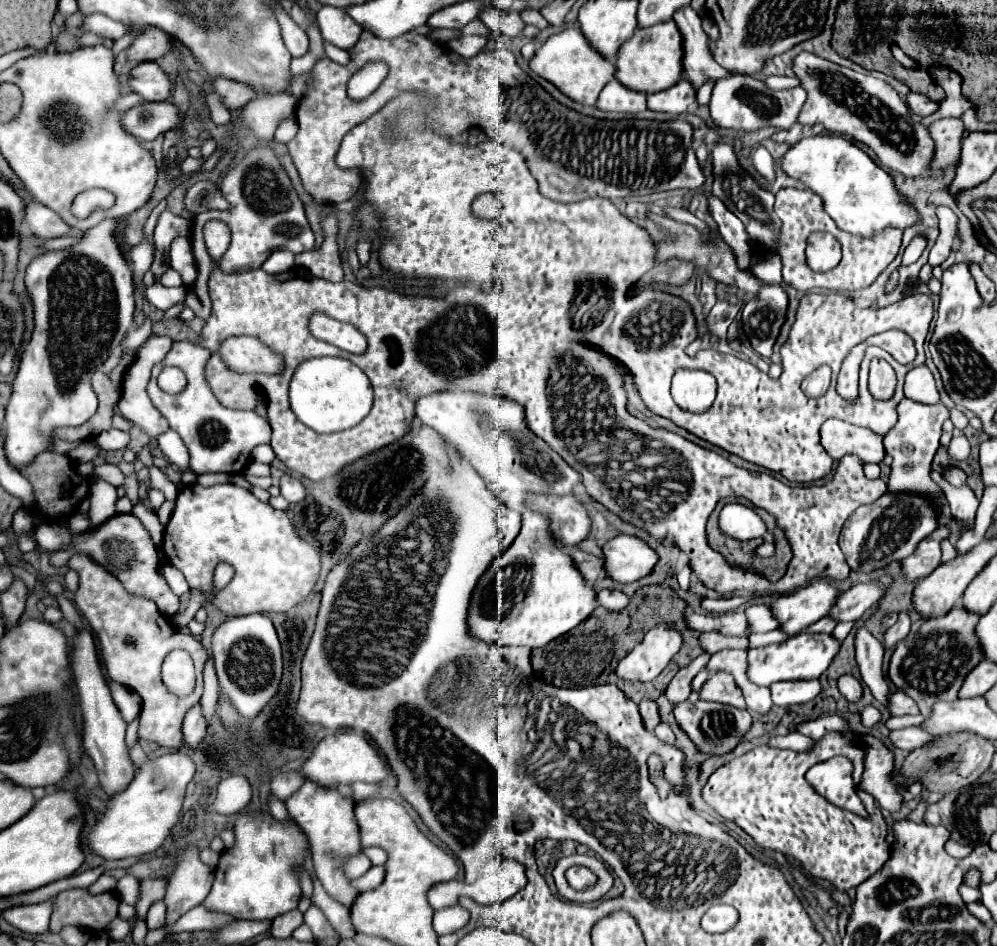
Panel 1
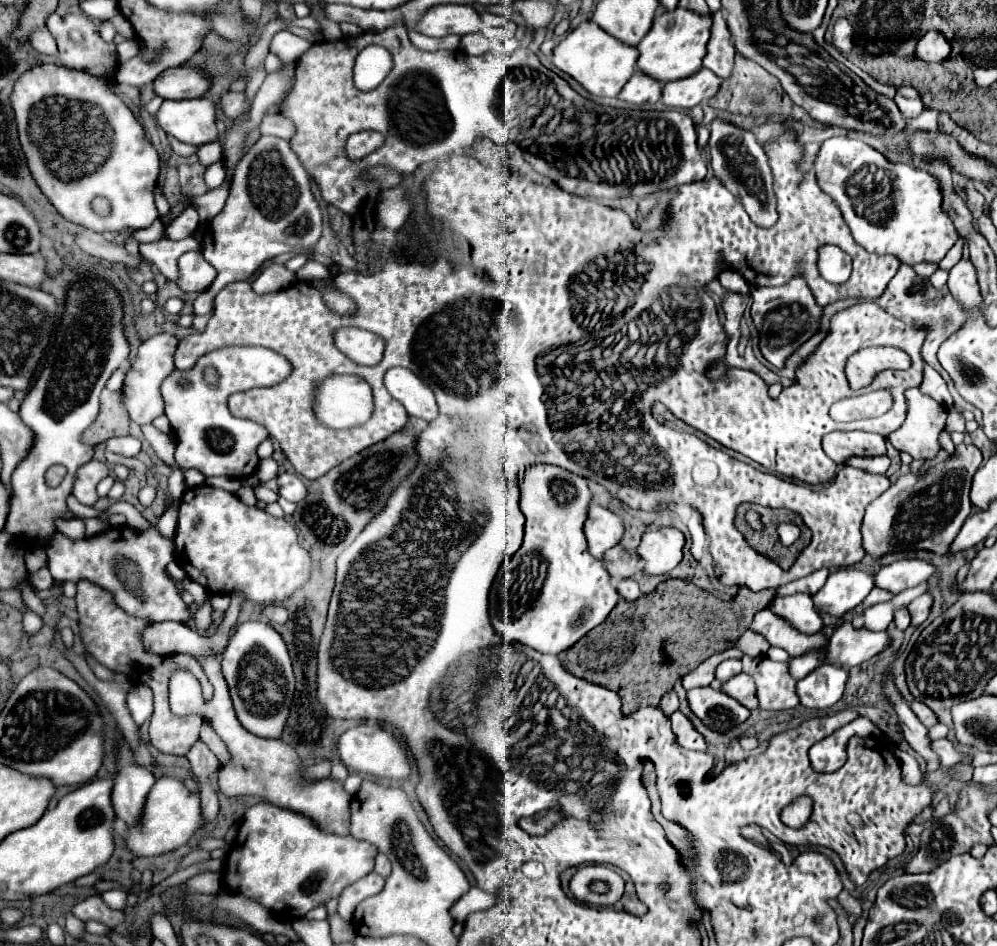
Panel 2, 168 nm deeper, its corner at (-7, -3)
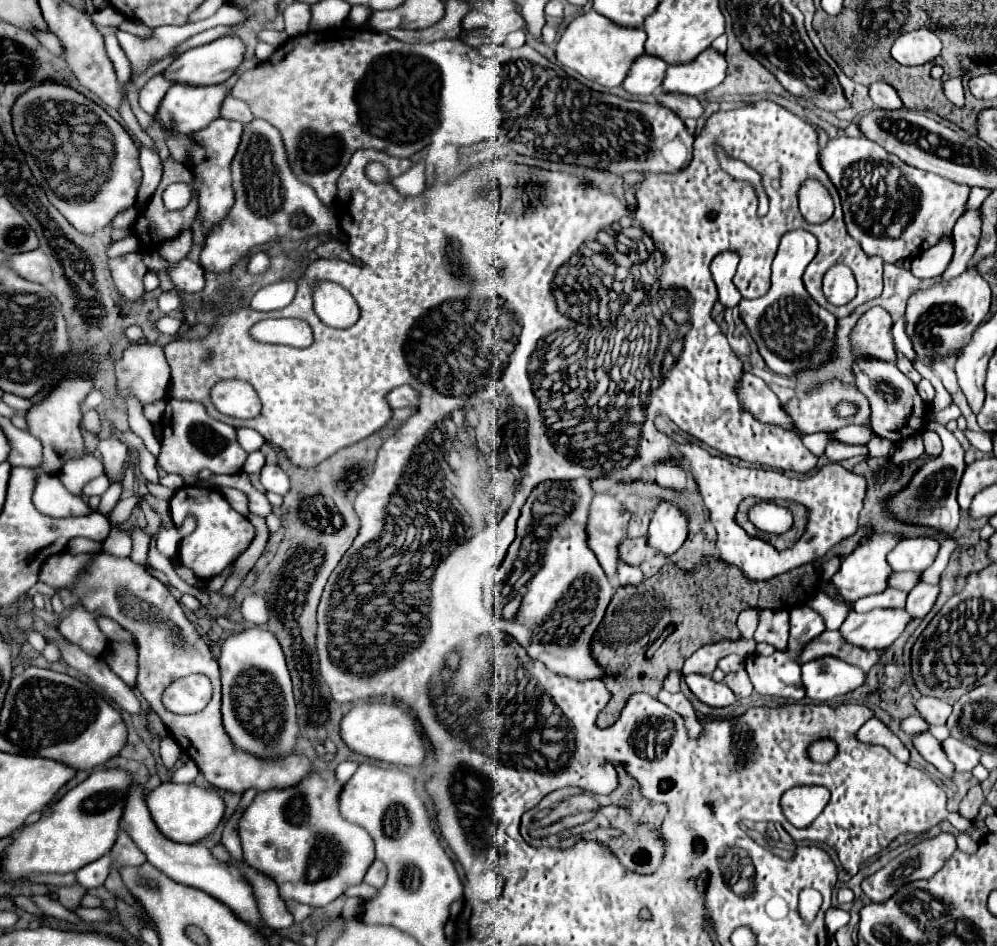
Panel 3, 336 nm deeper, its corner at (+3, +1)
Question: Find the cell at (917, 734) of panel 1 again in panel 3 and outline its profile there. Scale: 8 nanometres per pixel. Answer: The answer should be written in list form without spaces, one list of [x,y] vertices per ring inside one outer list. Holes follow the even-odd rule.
[[[947,738],[943,742],[943,750],[947,758],[955,764],[957,772],[971,772],[979,764],[979,758],[981,758],[981,752],[977,752],[973,746],[957,738]]]

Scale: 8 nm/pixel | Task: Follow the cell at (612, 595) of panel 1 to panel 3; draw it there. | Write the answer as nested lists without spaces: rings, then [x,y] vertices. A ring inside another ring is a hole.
[[[621,562],[619,568],[617,568],[617,580],[619,580],[621,586],[629,586],[629,584],[635,586],[635,584],[639,584],[643,580],[643,574],[641,574],[641,570],[637,566],[629,566],[629,564]]]

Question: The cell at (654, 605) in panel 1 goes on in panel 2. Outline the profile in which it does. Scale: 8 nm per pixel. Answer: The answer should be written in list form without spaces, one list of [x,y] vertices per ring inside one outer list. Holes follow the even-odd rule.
[[[665,580],[643,600],[621,600],[603,624],[565,652],[561,664],[581,680],[615,690],[623,698],[625,714],[641,706],[657,706],[683,674],[697,668],[711,654],[727,650],[729,640],[735,640],[747,630],[753,614],[771,604],[773,594],[775,590],[755,594],[749,588],[739,588],[735,600],[719,608],[719,598],[701,588],[685,580]],[[701,616],[707,616],[705,620],[713,616],[717,630],[711,630],[709,622],[703,624]]]

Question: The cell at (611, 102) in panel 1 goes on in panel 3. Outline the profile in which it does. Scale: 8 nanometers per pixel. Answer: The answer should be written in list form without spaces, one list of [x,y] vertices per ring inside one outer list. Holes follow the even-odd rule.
[[[639,56],[625,82],[623,82],[623,88],[629,92],[629,94],[637,94],[637,96],[647,96],[647,94],[653,94],[663,78],[665,78],[665,70],[667,70],[667,64],[665,60],[657,60],[657,56]]]

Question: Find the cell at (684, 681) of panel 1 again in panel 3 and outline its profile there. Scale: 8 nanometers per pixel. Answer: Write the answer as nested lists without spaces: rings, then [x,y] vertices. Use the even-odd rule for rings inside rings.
[[[741,638],[741,640],[719,640],[713,644],[707,644],[685,660],[683,674],[687,676],[687,674],[697,672],[697,674],[711,676],[721,658],[725,658],[727,654],[749,656],[755,652],[755,646],[757,646],[755,640],[745,640],[745,638]]]

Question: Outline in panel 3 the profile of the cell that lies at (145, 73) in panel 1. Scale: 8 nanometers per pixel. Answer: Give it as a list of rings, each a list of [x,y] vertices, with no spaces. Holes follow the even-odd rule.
[[[221,36],[205,46],[197,46],[187,50],[183,56],[175,58],[167,70],[165,76],[175,80],[175,82],[183,82],[183,84],[193,84],[193,86],[211,86],[211,84],[221,84],[225,80],[229,80],[237,68],[243,64],[243,56],[245,56],[245,42],[237,36]]]

